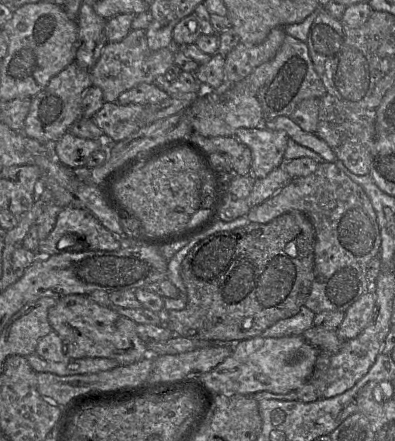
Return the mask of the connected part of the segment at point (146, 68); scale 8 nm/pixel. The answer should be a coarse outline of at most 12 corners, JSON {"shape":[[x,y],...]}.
{"shape":[[146,30],[107,43],[90,70],[105,102],[154,83],[175,49],[149,49]]}

